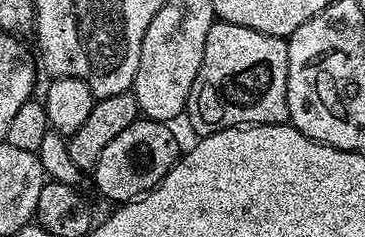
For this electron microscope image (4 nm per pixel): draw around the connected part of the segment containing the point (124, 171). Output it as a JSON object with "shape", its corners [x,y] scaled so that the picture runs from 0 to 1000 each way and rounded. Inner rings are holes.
{"shape":[[[400,498],[342,532],[342,549],[288,616],[277,667],[266,667],[255,713],[263,802],[293,844],[345,852],[375,844],[430,789],[496,654],[490,591],[468,540],[477,536],[466,519]]]}

